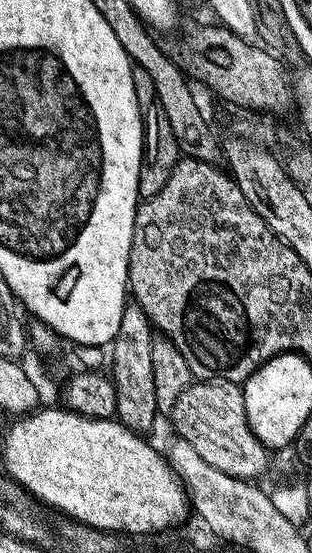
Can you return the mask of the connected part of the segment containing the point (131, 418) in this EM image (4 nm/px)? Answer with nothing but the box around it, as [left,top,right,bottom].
[111,303,159,435]

